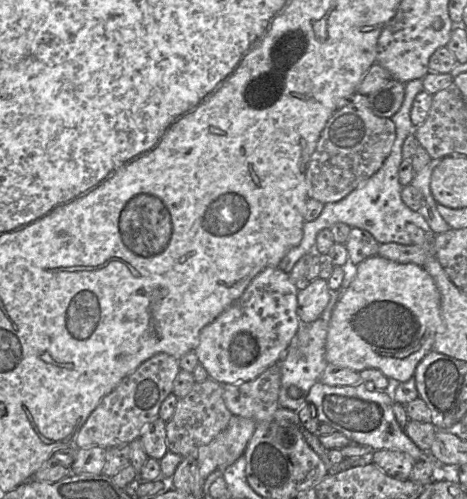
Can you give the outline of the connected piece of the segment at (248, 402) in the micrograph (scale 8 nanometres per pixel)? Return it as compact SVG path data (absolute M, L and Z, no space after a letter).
M279 363L257 378L237 384L222 384L223 400L232 415L254 420L257 424L274 419L279 409L281 370Z

